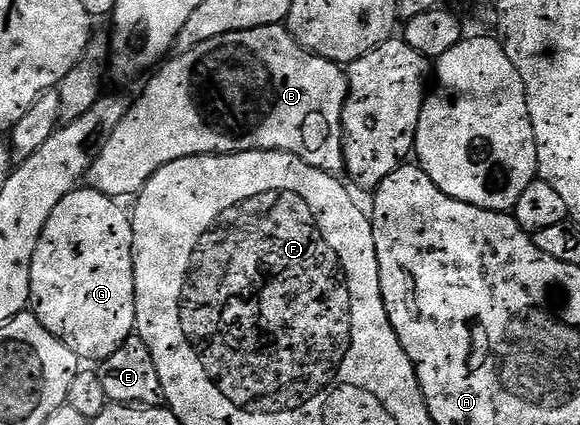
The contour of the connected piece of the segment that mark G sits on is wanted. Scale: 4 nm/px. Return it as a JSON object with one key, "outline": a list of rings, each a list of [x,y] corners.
{"outline":[[[78,188],[71,191],[59,204],[55,204],[55,212],[51,212],[51,220],[47,220],[47,228],[43,228],[43,236],[39,236],[39,244],[35,248],[35,256],[31,260],[31,284],[29,285],[29,301],[32,303],[32,313],[37,315],[39,324],[47,328],[71,352],[77,354],[78,359],[87,361],[89,364],[99,364],[111,352],[118,350],[126,340],[134,337],[137,317],[135,316],[135,272],[133,271],[133,219],[124,210],[124,205],[118,204],[114,199],[108,198],[98,190],[92,188]]]}

